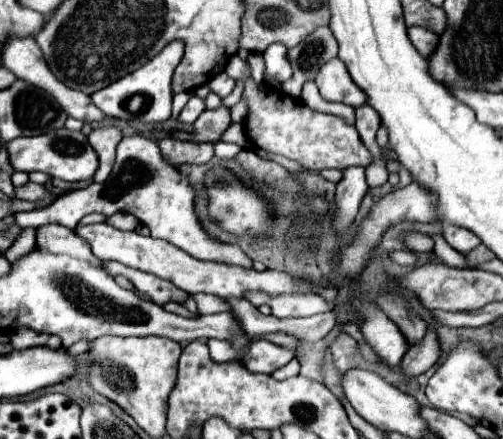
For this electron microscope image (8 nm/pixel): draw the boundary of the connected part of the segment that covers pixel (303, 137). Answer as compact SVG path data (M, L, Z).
M232 55L226 73L238 83L244 85L242 99L246 101L246 119L244 119L244 133L254 143L254 147L264 149L272 155L284 155L302 163L310 171L322 169L346 169L352 165L370 165L372 155L360 141L360 135L354 125L344 123L342 117L312 111L300 99L286 95L280 89L272 89L266 83L254 83L250 65L242 61L238 55Z

